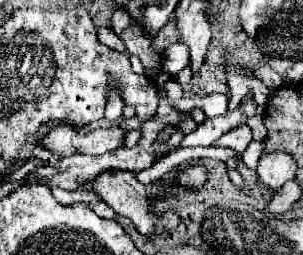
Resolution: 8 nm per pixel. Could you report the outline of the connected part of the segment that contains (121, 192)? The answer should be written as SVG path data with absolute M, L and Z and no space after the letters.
M104 171L102 175L98 175L88 185L102 197L102 201L105 201L114 209L114 213L132 219L132 223L138 227L138 231L142 235L152 235L154 231L158 231L158 233L170 231L170 229L176 229L178 223L180 223L180 217L174 215L172 211L164 213L162 217L158 217L158 215L152 213L150 203L148 203L148 197L144 195L144 189L146 187L136 179L136 173L132 173L132 171Z

